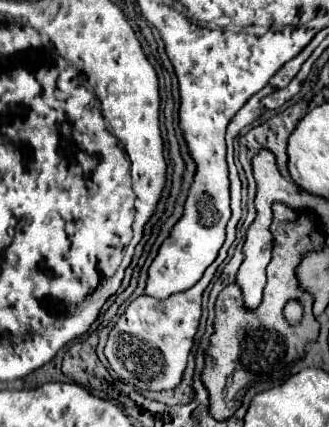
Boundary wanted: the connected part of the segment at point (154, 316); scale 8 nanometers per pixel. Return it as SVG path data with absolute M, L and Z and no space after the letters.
M234 120L228 126L226 132L226 144L228 144L228 168L230 168L230 192L232 192L232 218L228 222L228 238L222 246L220 256L216 258L216 262L206 270L204 278L200 278L200 282L196 282L196 286L192 286L186 292L174 294L172 298L166 300L158 300L152 296L140 296L136 298L126 314L122 314L116 322L116 326L112 328L108 342L106 342L106 358L112 366L112 370L118 374L120 380L124 380L126 384L132 384L140 390L152 390L152 392L162 392L162 390L174 390L180 380L182 374L186 370L188 364L188 354L194 346L194 336L198 332L198 324L200 324L200 314L202 314L202 294L206 290L206 286L210 284L216 268L222 264L222 260L226 258L226 252L230 248L230 244L236 238L236 224L242 216L242 208L240 208L240 190L242 190L242 182L238 178L234 160L232 160L232 138L238 136L238 132L242 130L242 124L236 124L240 120Z

